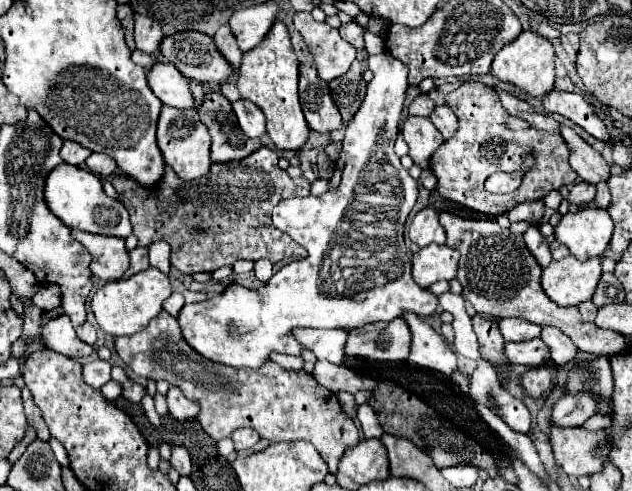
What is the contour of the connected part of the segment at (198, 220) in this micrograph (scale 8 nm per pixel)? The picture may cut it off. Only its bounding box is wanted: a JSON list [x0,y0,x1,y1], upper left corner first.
[111,148,311,274]

